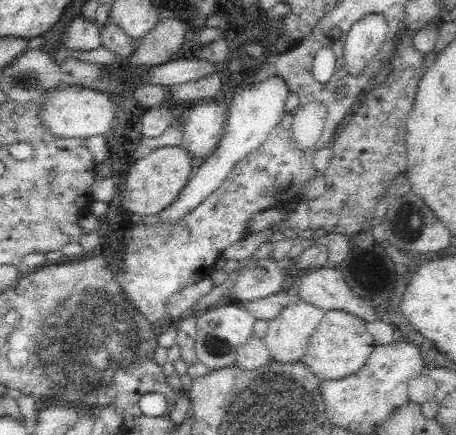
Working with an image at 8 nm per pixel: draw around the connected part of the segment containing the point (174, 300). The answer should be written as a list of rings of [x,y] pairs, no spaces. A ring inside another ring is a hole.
[[[207,274],[198,283],[187,285],[176,291],[174,295],[170,295],[168,301],[166,301],[165,315],[170,317],[178,317],[178,315],[187,314],[192,305],[196,305],[204,295],[210,293],[214,287],[214,281],[209,274]]]

